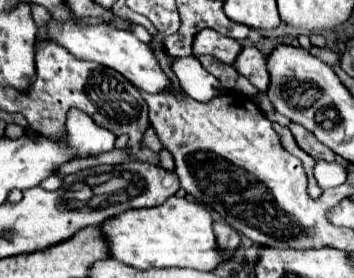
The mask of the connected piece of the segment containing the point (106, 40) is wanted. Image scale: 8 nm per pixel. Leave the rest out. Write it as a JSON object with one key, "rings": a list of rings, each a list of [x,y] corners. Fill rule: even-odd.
{"rings":[[[49,20],[47,32],[49,32],[49,36],[57,44],[61,44],[63,48],[67,48],[75,58],[99,62],[99,64],[103,64],[107,68],[113,68],[119,74],[123,74],[135,88],[139,88],[143,92],[157,94],[157,92],[171,90],[171,80],[167,78],[167,74],[163,74],[159,62],[155,62],[153,50],[147,44],[143,44],[141,40],[137,40],[131,32],[123,32],[123,30],[111,28],[107,24],[79,26],[77,20],[73,20],[73,22],[55,22],[55,20]]]}

